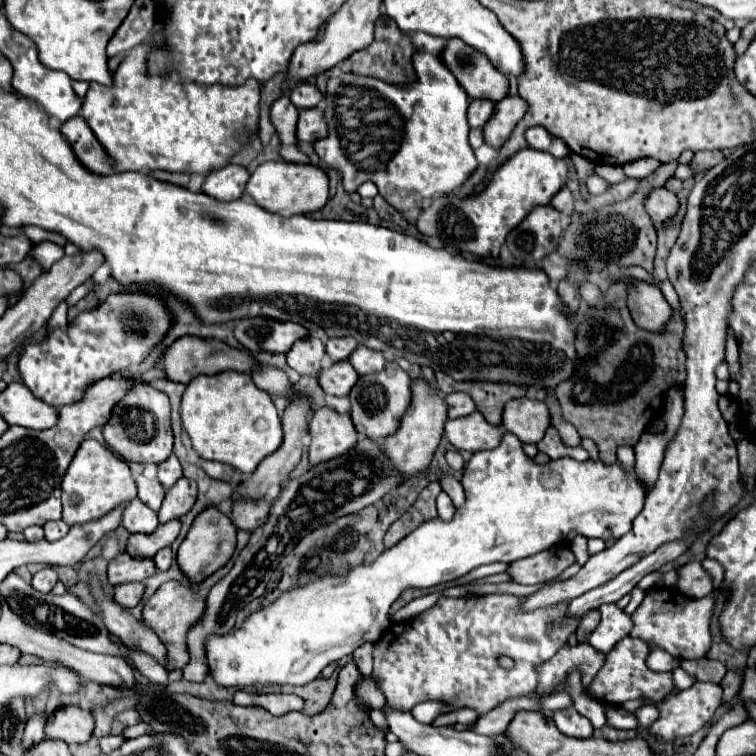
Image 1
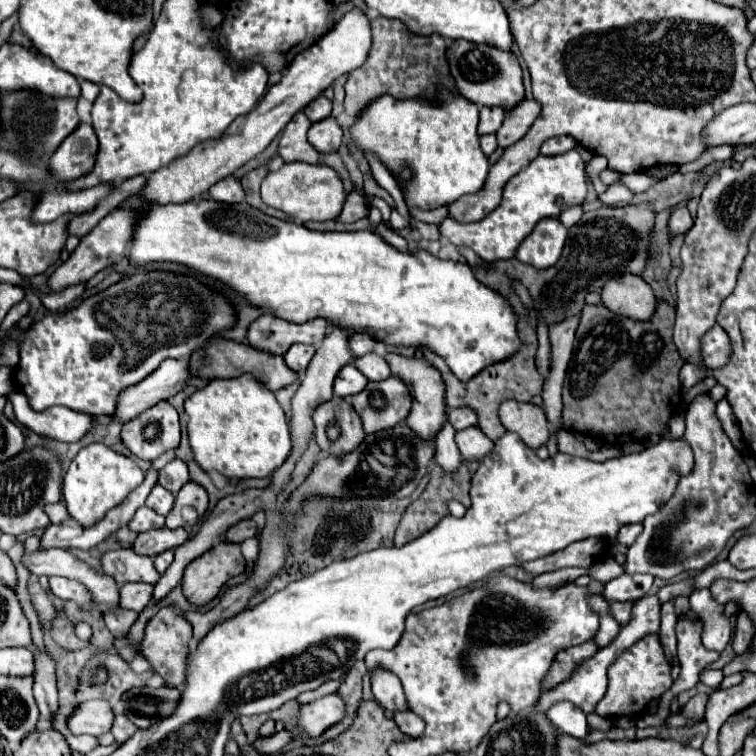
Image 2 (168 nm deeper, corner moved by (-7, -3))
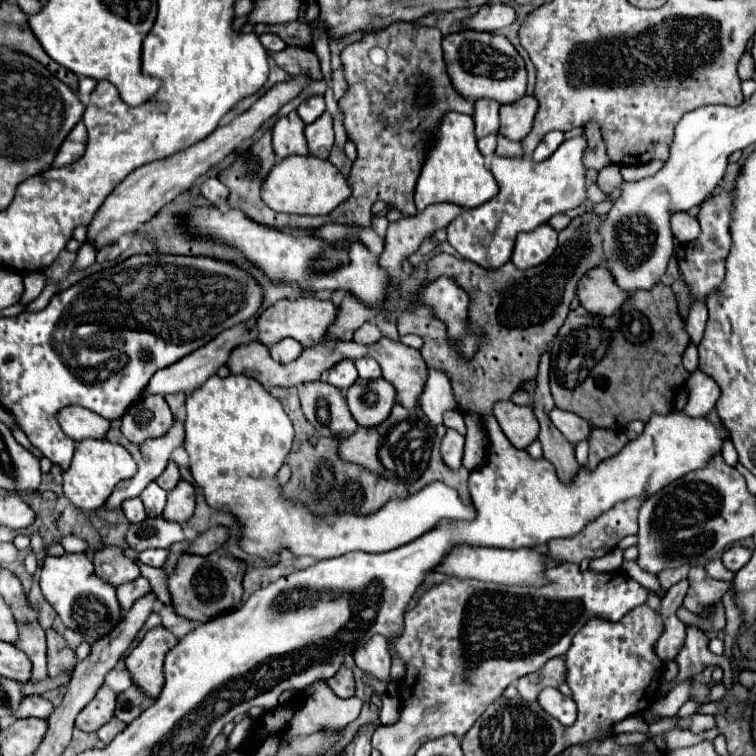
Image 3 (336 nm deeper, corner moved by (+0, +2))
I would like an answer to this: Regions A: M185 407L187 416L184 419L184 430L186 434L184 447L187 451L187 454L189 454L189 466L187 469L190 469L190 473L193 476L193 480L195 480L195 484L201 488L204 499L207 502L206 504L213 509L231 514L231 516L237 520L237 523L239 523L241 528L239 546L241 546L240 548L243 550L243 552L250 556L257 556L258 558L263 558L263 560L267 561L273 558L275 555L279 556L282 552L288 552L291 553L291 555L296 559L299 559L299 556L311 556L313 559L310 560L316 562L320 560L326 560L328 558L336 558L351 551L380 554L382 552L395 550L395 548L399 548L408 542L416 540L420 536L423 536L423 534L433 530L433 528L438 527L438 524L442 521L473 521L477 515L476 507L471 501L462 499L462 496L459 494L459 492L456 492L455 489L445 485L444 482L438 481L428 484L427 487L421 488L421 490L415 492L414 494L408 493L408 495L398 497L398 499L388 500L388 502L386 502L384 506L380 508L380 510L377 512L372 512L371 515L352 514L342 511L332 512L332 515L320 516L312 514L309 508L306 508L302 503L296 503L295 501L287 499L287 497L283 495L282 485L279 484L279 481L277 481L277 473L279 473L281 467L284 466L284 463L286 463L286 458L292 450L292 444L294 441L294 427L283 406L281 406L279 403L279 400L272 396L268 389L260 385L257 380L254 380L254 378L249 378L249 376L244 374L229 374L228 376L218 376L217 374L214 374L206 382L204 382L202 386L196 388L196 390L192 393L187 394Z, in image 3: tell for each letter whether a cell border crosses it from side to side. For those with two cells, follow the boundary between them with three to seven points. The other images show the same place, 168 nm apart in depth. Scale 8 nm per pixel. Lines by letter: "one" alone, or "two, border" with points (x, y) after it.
A: one

